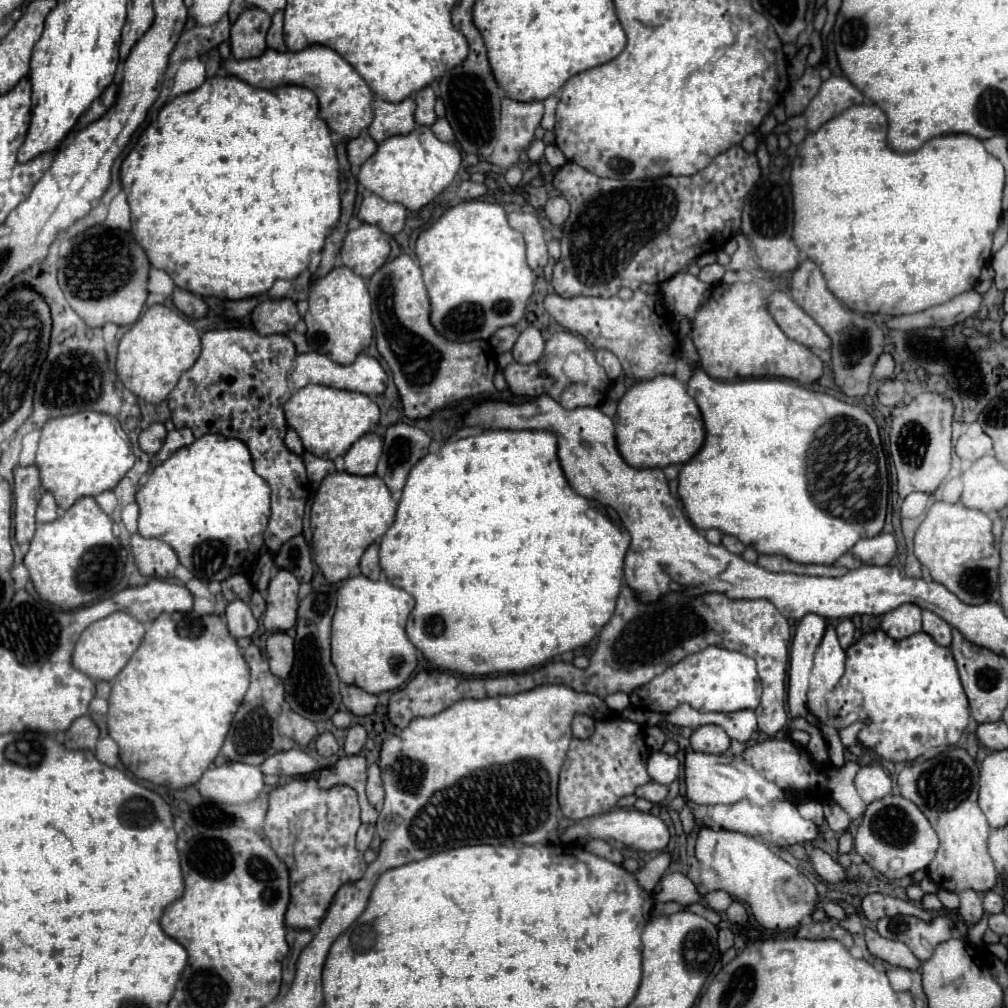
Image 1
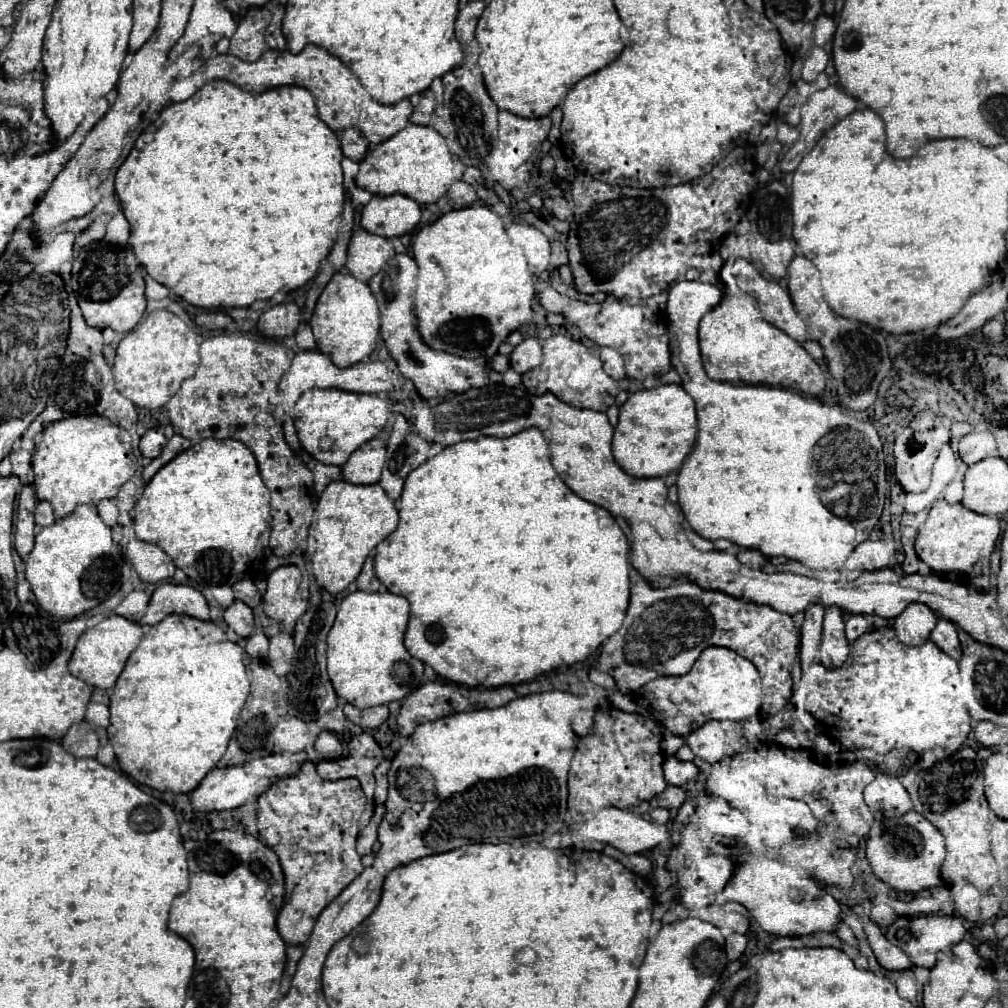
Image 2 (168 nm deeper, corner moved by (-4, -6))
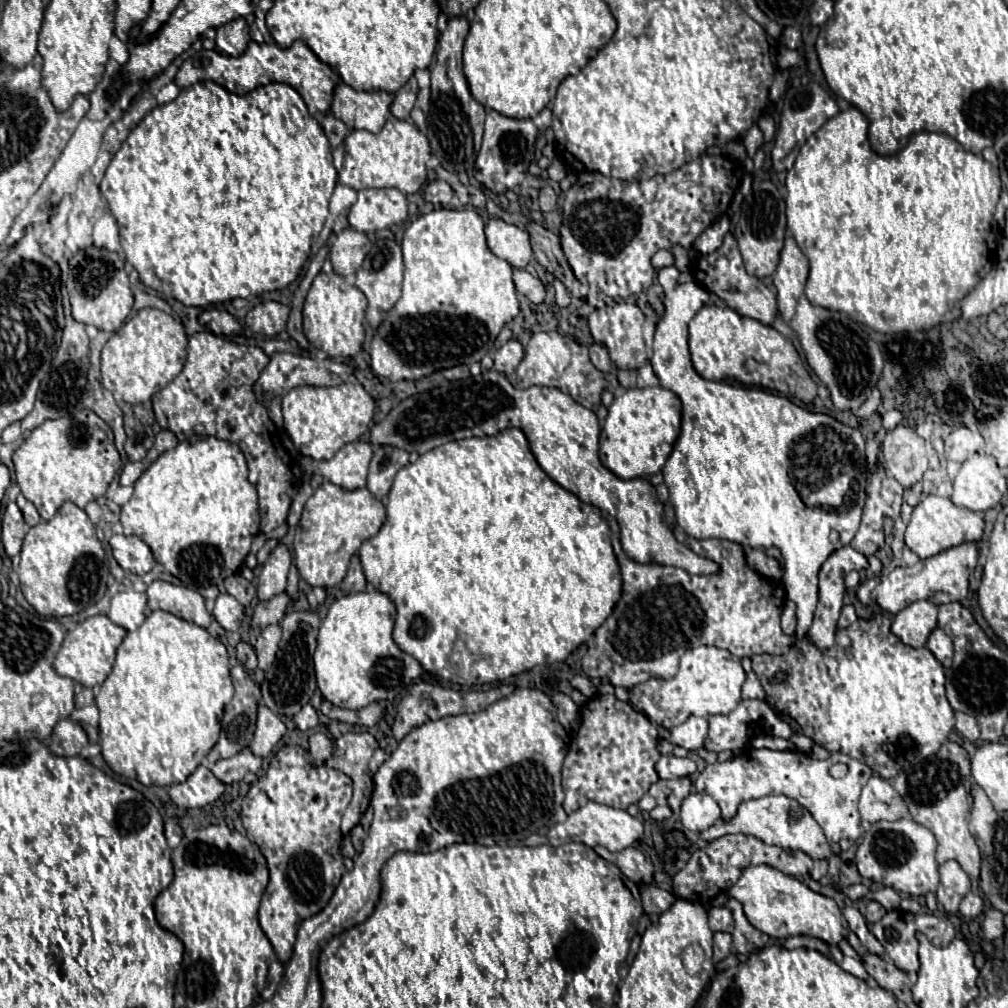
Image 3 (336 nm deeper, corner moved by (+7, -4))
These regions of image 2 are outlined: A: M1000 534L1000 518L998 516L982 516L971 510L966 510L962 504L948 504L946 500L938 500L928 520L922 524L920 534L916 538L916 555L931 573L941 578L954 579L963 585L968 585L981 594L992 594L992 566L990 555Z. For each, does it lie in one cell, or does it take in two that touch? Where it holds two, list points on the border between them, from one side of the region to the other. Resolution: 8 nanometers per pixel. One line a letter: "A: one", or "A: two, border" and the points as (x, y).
A: one

